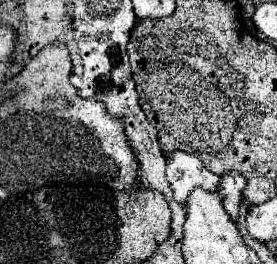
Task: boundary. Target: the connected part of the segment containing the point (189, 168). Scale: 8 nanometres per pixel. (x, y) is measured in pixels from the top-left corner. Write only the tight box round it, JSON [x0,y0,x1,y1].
[166,152,220,206]

